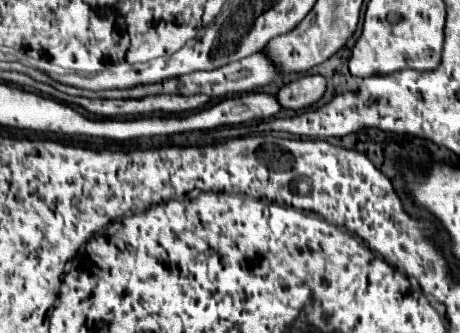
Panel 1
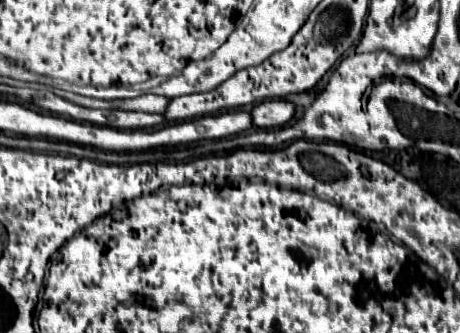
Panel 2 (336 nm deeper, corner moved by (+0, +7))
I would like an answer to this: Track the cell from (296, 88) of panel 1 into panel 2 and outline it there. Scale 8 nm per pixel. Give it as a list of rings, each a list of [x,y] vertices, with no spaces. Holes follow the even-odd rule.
[[[285,99],[263,101],[263,103],[255,105],[253,111],[251,111],[253,125],[255,127],[261,127],[261,129],[281,127],[281,125],[289,123],[293,115],[295,115],[295,103],[285,101]]]

